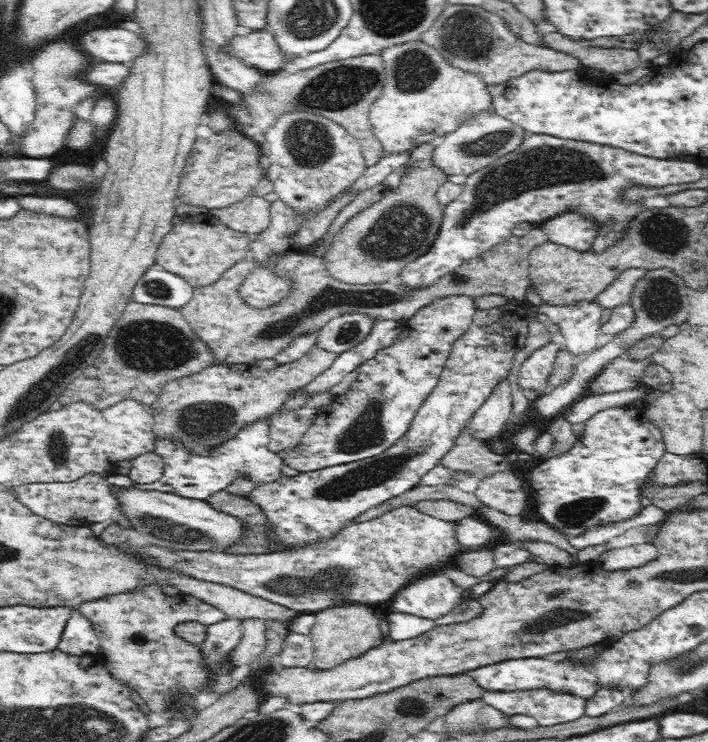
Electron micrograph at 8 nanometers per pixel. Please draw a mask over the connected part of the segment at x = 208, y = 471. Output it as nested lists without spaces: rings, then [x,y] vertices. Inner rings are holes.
[[[268,414],[264,418],[244,424],[233,438],[221,443],[218,447],[213,447],[208,455],[196,455],[188,447],[184,447],[184,443],[180,443],[180,440],[172,439],[172,437],[155,436],[153,451],[166,464],[164,476],[158,482],[134,484],[134,486],[126,486],[126,488],[158,490],[179,494],[180,497],[204,500],[218,490],[225,490],[241,475],[250,477],[256,484],[278,481],[283,476],[281,472],[283,460],[267,448],[272,417],[273,414]]]

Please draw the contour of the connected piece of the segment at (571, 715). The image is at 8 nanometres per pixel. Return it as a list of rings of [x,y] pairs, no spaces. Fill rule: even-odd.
[[[546,686],[532,690],[485,690],[481,698],[487,705],[493,706],[506,716],[532,716],[540,726],[563,725],[585,716],[585,699],[570,694],[567,690],[550,690]]]

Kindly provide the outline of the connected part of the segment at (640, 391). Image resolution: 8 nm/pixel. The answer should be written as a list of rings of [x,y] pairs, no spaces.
[[[643,385],[621,392],[598,395],[587,394],[576,401],[570,409],[566,409],[562,415],[571,425],[584,423],[600,410],[606,410],[606,408],[612,408],[612,406],[628,405],[635,400],[642,400],[648,394],[650,394],[650,390]]]

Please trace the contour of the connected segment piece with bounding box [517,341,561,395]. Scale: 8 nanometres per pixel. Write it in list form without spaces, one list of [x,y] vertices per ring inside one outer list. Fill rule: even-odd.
[[[550,342],[537,350],[520,365],[517,384],[522,389],[531,389],[538,395],[544,394],[549,385],[549,376],[560,344]]]

